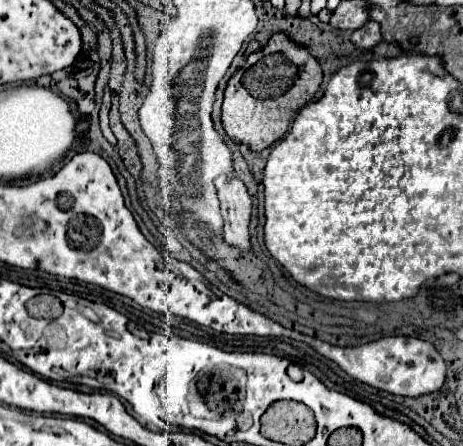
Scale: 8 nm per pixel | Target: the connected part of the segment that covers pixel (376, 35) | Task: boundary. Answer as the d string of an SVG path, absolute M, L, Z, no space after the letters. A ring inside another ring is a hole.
M367 22L363 28L359 28L359 30L355 30L353 34L351 34L351 42L357 46L357 48L373 48L373 46L377 46L379 42L383 40L383 36L381 36L381 26L377 24L377 22Z

